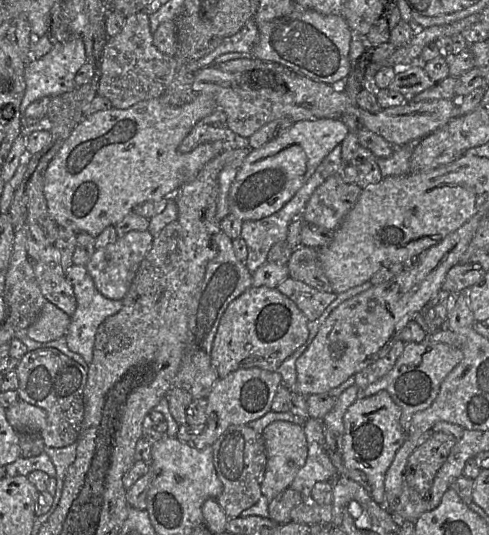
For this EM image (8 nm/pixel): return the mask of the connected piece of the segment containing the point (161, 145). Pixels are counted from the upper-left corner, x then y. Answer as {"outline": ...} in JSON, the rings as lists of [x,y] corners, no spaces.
{"outline":[[[198,94],[193,101],[182,106],[171,106],[163,103],[160,98],[153,98],[127,109],[111,107],[84,117],[44,172],[43,192],[50,216],[60,227],[77,233],[84,231],[96,237],[107,226],[115,226],[136,205],[171,197],[184,184],[194,180],[208,162],[223,152],[223,141],[201,144],[185,154],[178,151],[192,128],[217,108],[213,96]]]}

